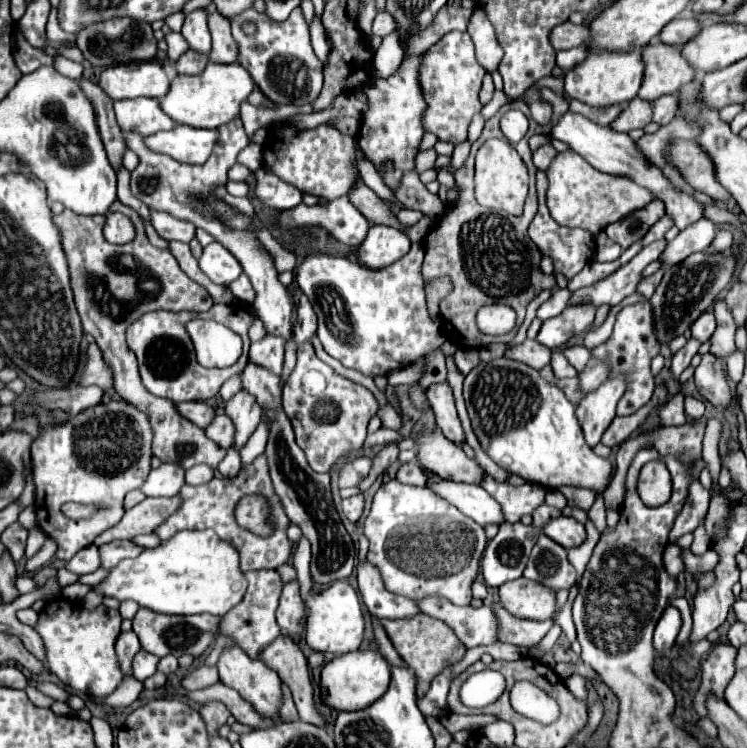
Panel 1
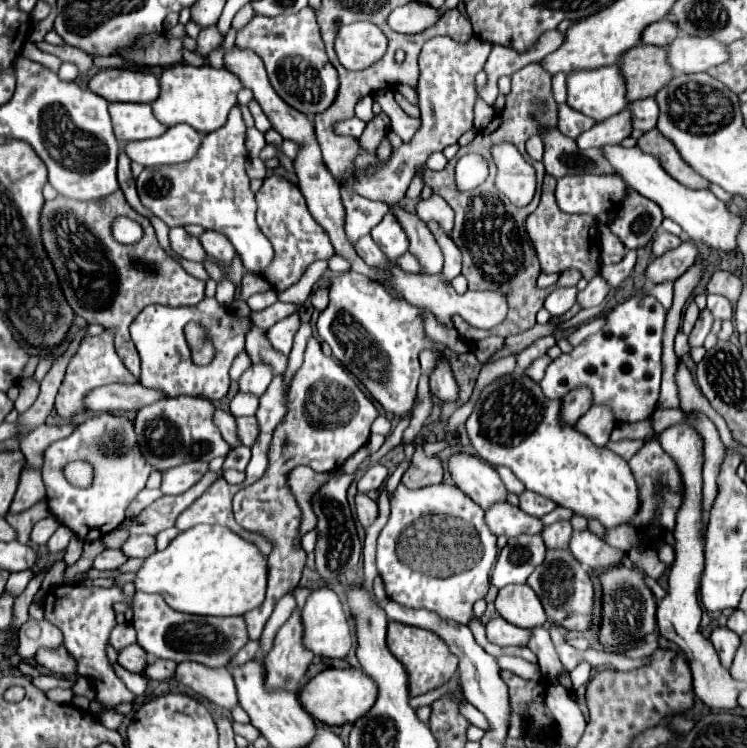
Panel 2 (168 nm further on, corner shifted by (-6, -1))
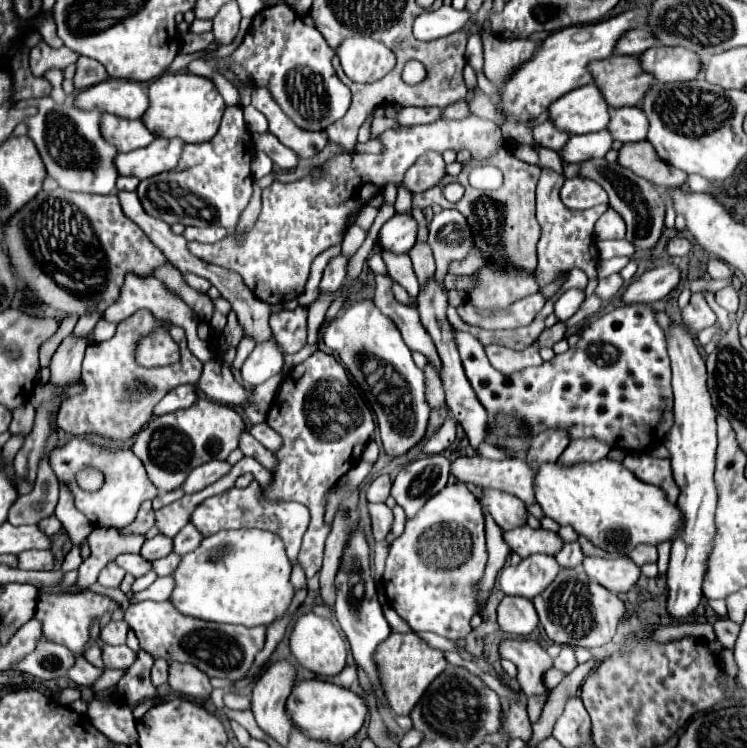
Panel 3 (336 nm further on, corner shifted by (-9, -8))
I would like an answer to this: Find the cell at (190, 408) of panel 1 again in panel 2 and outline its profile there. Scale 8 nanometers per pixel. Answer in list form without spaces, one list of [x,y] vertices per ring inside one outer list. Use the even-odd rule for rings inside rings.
[[[214,409],[214,423],[220,429],[224,441],[228,441],[230,447],[238,447],[238,439],[236,439],[236,419],[222,409]]]

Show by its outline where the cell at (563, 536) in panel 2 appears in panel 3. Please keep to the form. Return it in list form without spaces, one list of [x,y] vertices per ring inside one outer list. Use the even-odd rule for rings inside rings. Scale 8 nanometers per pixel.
[[[577,542],[565,544],[563,550],[555,556],[555,560],[559,562],[561,568],[575,568],[575,566],[579,566],[583,562],[583,558],[585,556],[583,556],[583,552],[581,552],[581,548],[579,548]]]

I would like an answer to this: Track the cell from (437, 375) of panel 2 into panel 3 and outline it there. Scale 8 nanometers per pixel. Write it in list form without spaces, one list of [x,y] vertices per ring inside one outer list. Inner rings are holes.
[[[377,274],[375,276],[375,296],[373,296],[373,302],[375,306],[379,306],[379,310],[391,318],[395,322],[395,326],[399,328],[405,344],[411,348],[411,350],[419,350],[421,354],[427,356],[427,360],[431,360],[437,370],[441,370],[441,362],[439,362],[439,356],[437,356],[437,350],[435,350],[435,344],[431,342],[431,336],[427,334],[427,330],[423,330],[421,322],[419,322],[419,314],[417,310],[405,306],[405,304],[399,304],[393,294],[391,294],[391,284],[393,284],[393,278],[391,276],[381,276]]]

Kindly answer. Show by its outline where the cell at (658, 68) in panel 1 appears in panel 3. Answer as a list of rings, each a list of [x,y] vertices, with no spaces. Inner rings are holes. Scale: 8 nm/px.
[[[613,54],[611,58],[591,62],[587,70],[591,70],[595,86],[599,86],[605,102],[613,108],[639,106],[643,94],[655,82],[651,74],[643,72],[635,56]]]

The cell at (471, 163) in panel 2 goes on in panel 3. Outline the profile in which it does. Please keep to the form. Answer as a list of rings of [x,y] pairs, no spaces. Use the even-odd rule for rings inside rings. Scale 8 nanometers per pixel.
[[[482,166],[474,168],[469,174],[469,183],[480,190],[494,190],[501,186],[503,176],[495,166]]]

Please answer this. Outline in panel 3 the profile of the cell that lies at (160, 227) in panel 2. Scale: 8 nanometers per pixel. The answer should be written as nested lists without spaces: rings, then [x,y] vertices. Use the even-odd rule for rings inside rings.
[[[191,273],[183,274],[183,278],[190,287],[199,291],[200,293],[207,293],[207,291],[211,287],[211,284],[208,280],[199,276],[195,276]]]

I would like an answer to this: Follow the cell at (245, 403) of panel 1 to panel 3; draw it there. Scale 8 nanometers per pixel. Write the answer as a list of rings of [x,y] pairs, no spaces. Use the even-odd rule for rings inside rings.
[[[261,342],[249,354],[241,368],[241,376],[247,384],[257,386],[279,374],[283,368],[283,350],[279,350],[277,342]]]

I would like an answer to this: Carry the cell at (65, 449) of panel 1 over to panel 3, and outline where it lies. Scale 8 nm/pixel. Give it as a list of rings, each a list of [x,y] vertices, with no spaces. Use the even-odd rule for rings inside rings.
[[[71,438],[63,448],[53,450],[51,452],[51,468],[57,474],[57,478],[67,482],[67,486],[71,488],[71,492],[75,496],[75,506],[91,520],[91,524],[103,526],[103,528],[129,526],[135,520],[139,506],[145,500],[153,500],[159,494],[159,490],[147,478],[143,462],[131,450],[107,452],[103,448],[89,444],[83,438]],[[85,468],[95,468],[103,474],[103,486],[97,492],[85,492],[77,486],[75,476],[77,476],[77,472],[81,472]]]

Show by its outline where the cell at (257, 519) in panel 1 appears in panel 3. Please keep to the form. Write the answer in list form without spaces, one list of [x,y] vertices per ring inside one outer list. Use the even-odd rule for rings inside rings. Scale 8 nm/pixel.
[[[317,350],[313,356],[309,356],[305,362],[301,362],[299,366],[295,366],[293,370],[289,370],[285,374],[285,378],[279,386],[279,392],[275,396],[275,402],[267,412],[267,424],[283,436],[283,448],[275,452],[279,466],[273,472],[273,484],[263,494],[265,494],[265,498],[275,500],[275,502],[293,500],[293,502],[305,504],[311,510],[311,524],[303,536],[303,546],[301,546],[297,562],[305,568],[307,578],[313,578],[321,570],[323,546],[325,546],[327,534],[331,532],[331,526],[325,524],[325,520],[323,520],[325,496],[339,482],[339,478],[349,472],[353,462],[361,460],[361,452],[363,452],[365,444],[369,442],[369,436],[375,430],[373,414],[367,408],[367,404],[363,402],[359,390],[351,384],[343,364],[333,354]]]

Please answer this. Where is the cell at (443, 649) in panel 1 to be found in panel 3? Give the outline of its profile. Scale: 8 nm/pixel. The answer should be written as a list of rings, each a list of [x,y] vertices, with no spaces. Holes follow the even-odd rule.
[[[413,632],[391,634],[377,650],[375,664],[379,666],[379,678],[383,678],[383,692],[387,694],[387,704],[393,714],[409,714],[417,700],[423,696],[427,686],[445,670],[445,656],[441,650],[431,648],[419,640]]]

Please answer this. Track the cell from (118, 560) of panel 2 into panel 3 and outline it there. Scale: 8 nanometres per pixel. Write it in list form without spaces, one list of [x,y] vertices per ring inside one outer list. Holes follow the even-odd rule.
[[[121,554],[117,556],[117,564],[125,568],[133,578],[145,576],[151,570],[151,562],[145,560],[141,554]]]

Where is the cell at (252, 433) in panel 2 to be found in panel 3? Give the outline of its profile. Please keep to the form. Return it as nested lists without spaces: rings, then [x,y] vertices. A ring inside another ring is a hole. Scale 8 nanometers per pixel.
[[[265,422],[251,426],[251,428],[249,428],[249,434],[251,434],[255,440],[259,440],[265,448],[269,448],[269,450],[273,450],[273,452],[279,450],[279,446],[281,446],[279,434],[275,434],[275,430],[271,430],[271,426],[267,426]]]

